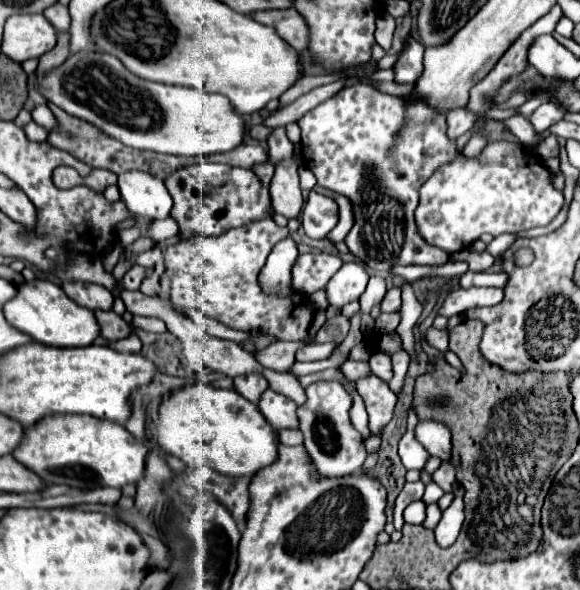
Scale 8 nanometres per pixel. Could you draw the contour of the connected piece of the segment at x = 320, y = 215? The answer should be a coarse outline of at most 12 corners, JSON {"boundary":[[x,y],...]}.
{"boundary":[[310,192],[302,226],[314,240],[338,224],[338,204]]}

